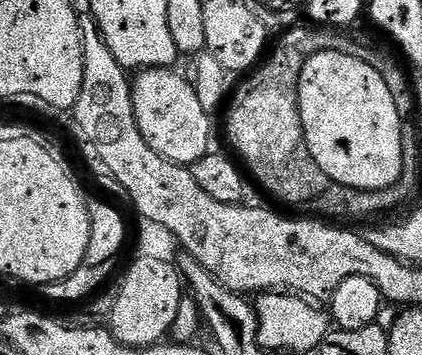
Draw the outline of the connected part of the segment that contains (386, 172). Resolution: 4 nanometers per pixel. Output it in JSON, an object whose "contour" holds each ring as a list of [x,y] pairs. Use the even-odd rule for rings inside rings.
{"contour":[[[324,50],[303,64],[298,80],[298,106],[307,148],[315,163],[329,177],[330,183],[347,185],[348,188],[383,190],[401,181],[401,169],[405,167],[403,148],[403,120],[387,80],[379,76],[371,64],[338,50]]]}

